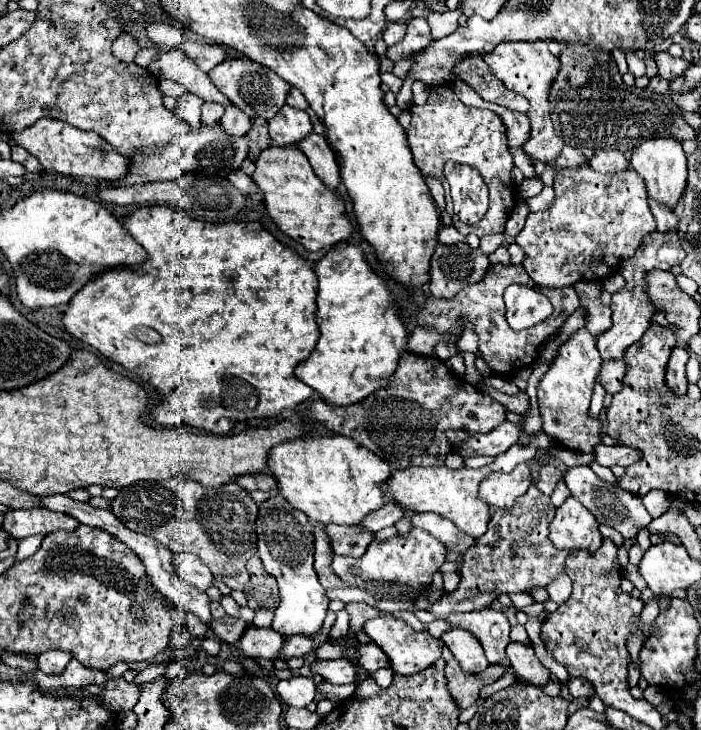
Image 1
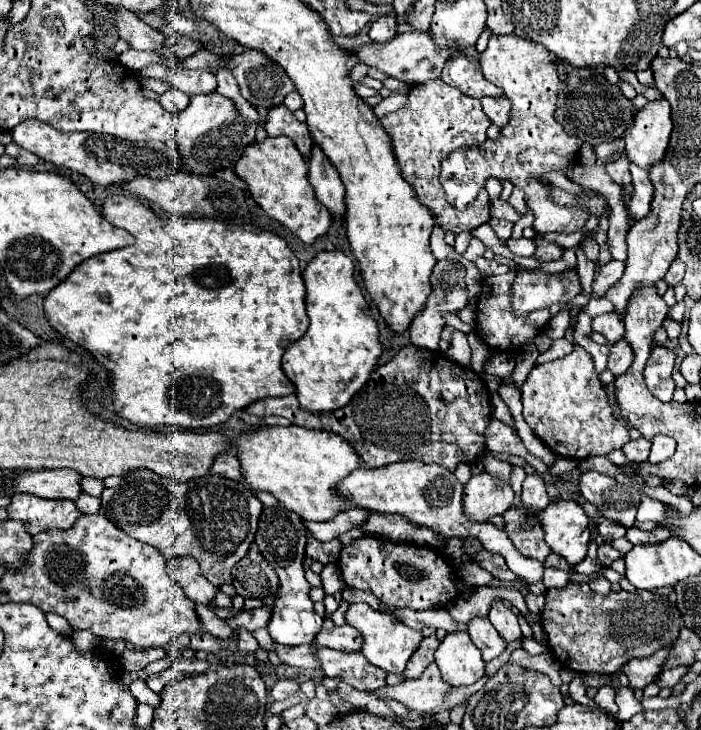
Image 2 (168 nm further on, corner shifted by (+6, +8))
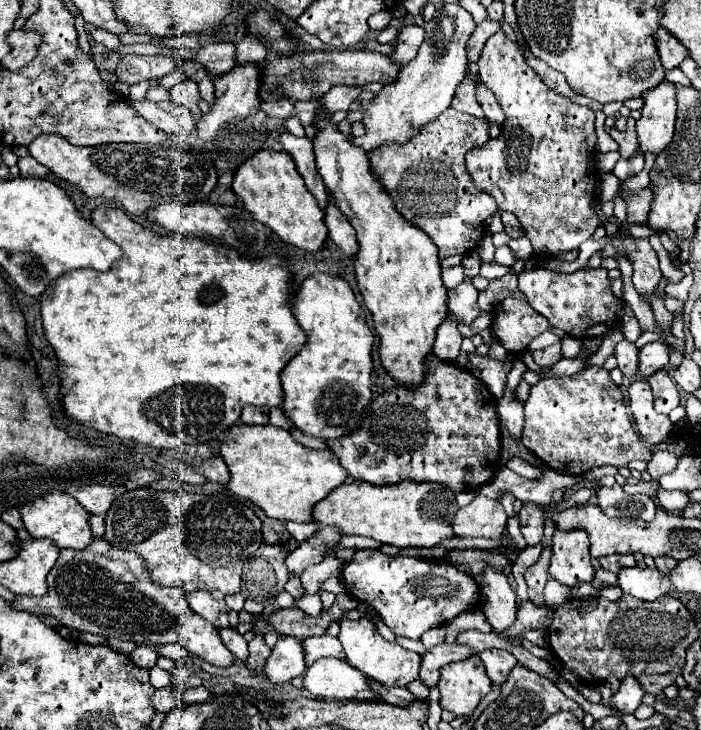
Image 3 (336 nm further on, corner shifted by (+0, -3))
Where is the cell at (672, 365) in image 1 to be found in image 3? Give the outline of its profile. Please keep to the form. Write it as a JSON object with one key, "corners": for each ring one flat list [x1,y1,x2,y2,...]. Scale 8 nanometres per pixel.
{"corners":[[665,370,655,372,655,374,649,378,649,384,651,384,653,396,655,396,653,408,655,408,657,412,669,414,673,408,679,406,677,386,675,386,675,382,671,380,671,376,669,376]]}

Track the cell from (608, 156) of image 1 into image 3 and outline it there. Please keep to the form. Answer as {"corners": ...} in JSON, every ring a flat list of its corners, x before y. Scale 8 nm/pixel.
{"corners":[[645,188,639,194,633,194,631,198,625,198,627,204,627,220,631,224,645,224,647,212,651,210,651,190]]}

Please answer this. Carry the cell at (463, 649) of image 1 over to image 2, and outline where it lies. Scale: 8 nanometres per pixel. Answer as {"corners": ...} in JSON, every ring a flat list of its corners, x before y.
{"corners":[[449,631,435,651,435,661,443,679,453,687,471,685,485,675,481,651,469,641,467,631]]}

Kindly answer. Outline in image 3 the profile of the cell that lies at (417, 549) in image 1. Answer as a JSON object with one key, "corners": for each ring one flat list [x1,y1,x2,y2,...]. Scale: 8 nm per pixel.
{"corners":[[357,550,343,568,343,582,351,596,375,608,395,636,419,640,429,628,443,626,479,604,479,584,475,578,453,568,455,574,451,582,449,568,451,564,443,560,429,562,411,556,387,556,379,550]]}

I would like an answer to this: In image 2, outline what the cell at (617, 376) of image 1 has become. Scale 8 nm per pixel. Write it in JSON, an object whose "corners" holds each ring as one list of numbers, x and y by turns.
{"corners":[[625,339,613,343,609,347,609,363,607,363,607,369,611,369,611,373,615,377,619,377,621,373,625,373,629,369,633,361,633,351,629,349,629,345,625,343]]}

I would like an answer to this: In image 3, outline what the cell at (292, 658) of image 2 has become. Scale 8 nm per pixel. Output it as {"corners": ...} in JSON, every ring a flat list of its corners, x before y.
{"corners":[[323,658,307,668,303,676,305,688,327,700,375,700,375,692,367,688,367,676,345,660]]}

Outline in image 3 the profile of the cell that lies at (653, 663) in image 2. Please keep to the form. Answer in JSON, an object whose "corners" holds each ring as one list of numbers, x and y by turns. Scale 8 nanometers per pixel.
{"corners":[[627,676,625,680,621,680,619,692,613,694,609,708,615,708,621,714,633,714,635,708,641,704,641,698,643,698,643,688,633,676]]}

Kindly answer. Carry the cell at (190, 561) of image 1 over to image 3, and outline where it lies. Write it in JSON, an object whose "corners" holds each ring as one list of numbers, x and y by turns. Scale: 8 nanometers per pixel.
{"corners":[[189,592,187,594,187,600,193,608,193,612,197,612,201,618,209,620,215,628,225,628,229,626,229,620,227,620,227,606,223,600,215,600,209,592]]}

